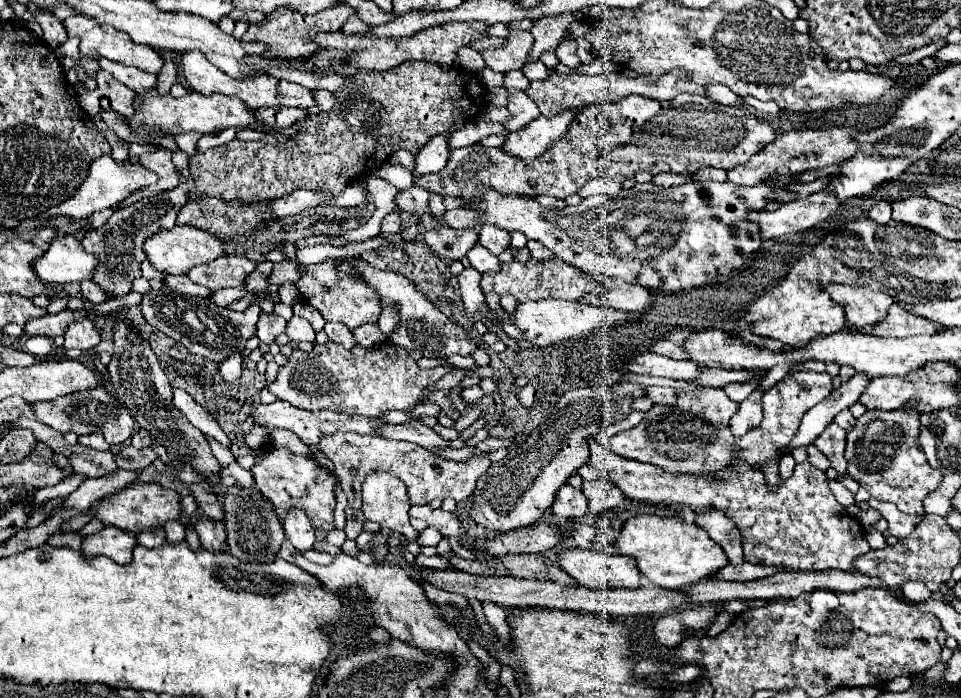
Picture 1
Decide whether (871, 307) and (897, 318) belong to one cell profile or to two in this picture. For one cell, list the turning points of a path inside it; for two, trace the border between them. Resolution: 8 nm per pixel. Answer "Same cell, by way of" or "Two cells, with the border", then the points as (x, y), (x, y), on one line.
Two cells, with the border (846, 323), (852, 324), (852, 327), (870, 327), (873, 324), (881, 323), (885, 319), (885, 316), (888, 314), (889, 308), (895, 302)

